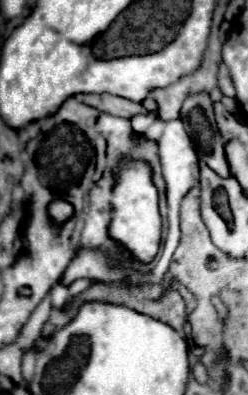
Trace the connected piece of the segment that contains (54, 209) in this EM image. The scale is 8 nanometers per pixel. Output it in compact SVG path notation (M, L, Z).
M55 200L55 202L49 206L49 216L53 216L55 220L65 222L71 214L73 214L71 204L67 204L67 202L63 202L63 200Z

